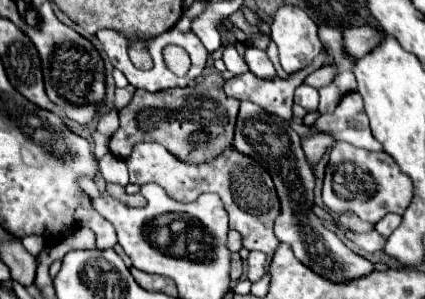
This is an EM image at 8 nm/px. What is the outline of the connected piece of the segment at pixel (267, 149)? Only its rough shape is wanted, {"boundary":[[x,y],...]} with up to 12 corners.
{"boundary":[[241,102],[233,146],[273,178],[279,242],[319,276],[375,270],[313,212],[313,168],[283,118]]}

